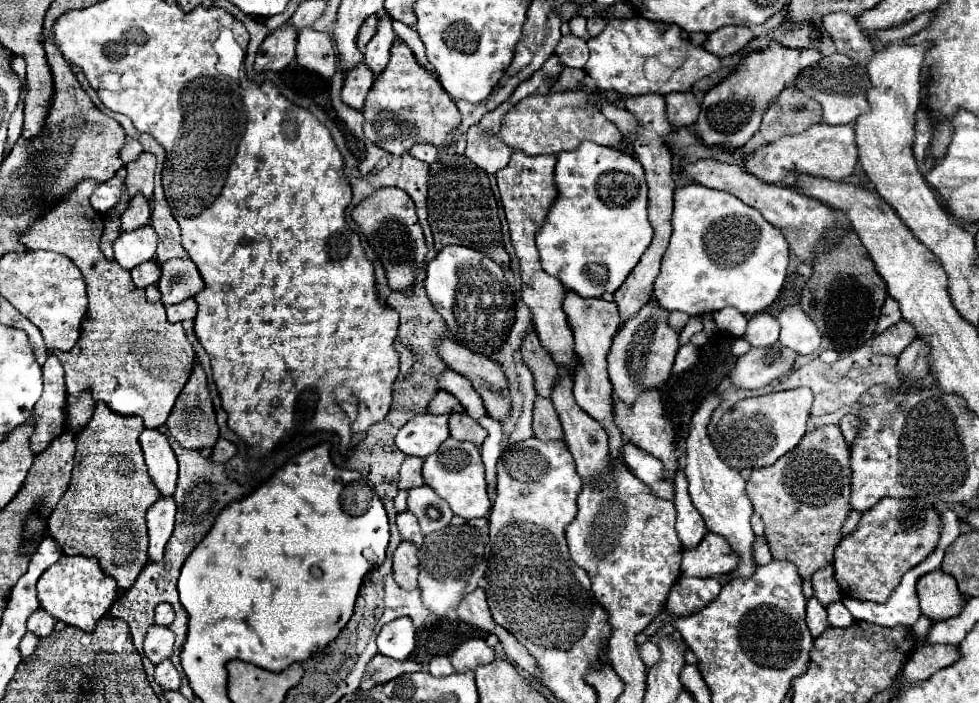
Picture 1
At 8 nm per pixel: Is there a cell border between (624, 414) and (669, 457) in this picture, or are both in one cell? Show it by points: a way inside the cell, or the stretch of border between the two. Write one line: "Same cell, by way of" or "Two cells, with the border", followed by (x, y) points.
Same cell, by way of (646, 435)

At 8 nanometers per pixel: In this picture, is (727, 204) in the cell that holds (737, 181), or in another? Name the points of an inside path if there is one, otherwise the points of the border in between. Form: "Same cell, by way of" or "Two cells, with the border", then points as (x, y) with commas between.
Two cells, with the border (686, 181), (699, 183), (708, 189), (725, 191), (732, 194), (746, 205), (757, 209), (764, 216), (764, 219), (767, 219), (772, 225), (778, 226)

